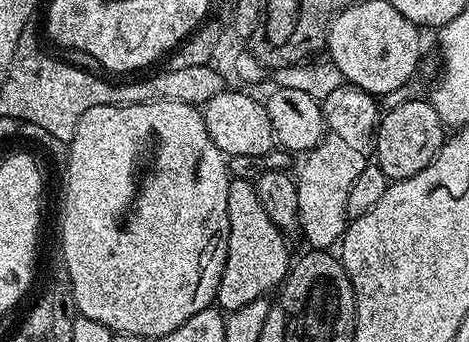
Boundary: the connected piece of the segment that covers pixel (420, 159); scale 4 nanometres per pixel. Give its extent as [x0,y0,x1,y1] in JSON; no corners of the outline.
[373,96,445,180]

